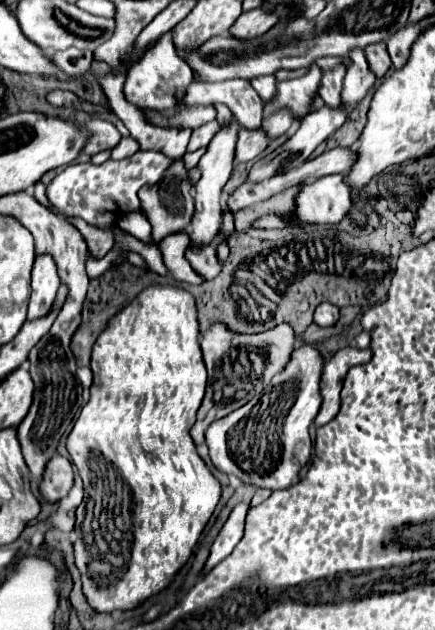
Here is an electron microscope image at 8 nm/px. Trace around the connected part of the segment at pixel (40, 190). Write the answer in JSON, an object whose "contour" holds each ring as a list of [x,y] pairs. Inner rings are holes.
{"contour":[[[38,182],[36,186],[34,186],[34,198],[42,204],[42,206],[46,206],[48,210],[52,210],[54,214],[58,214],[58,210],[54,208],[54,204],[52,202],[48,202],[48,198],[46,198],[46,186],[42,184],[42,182]]]}

